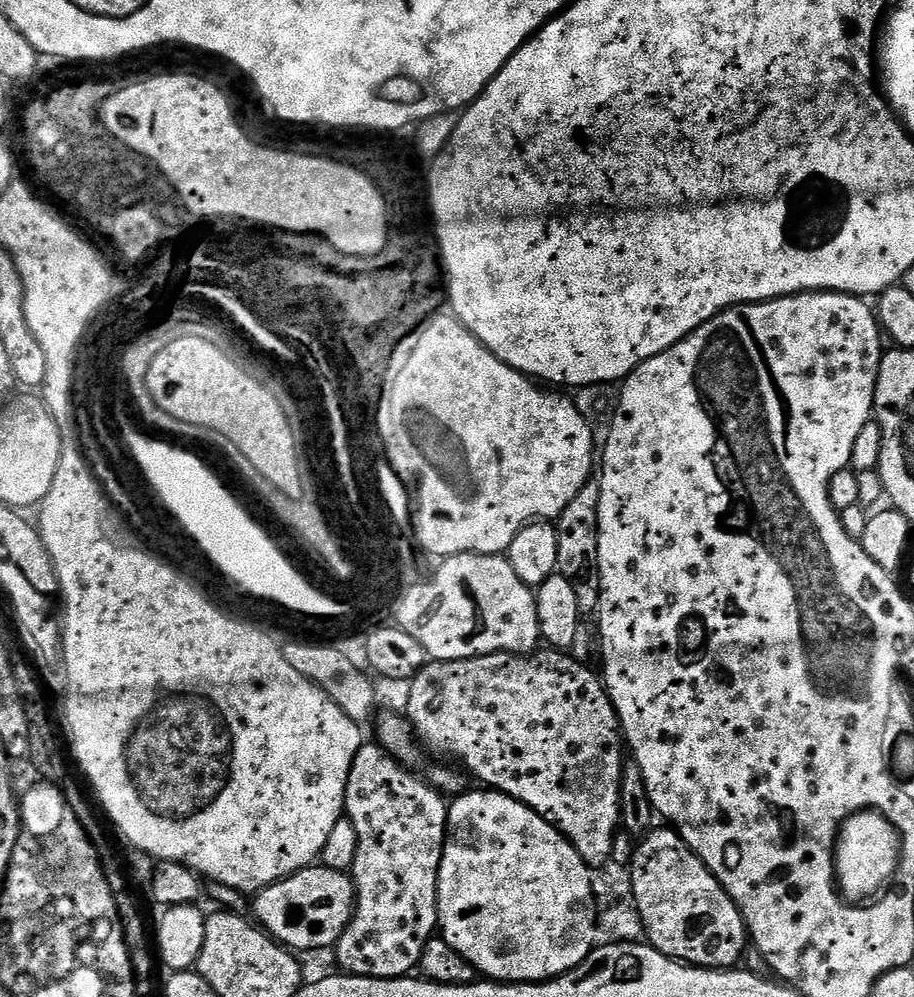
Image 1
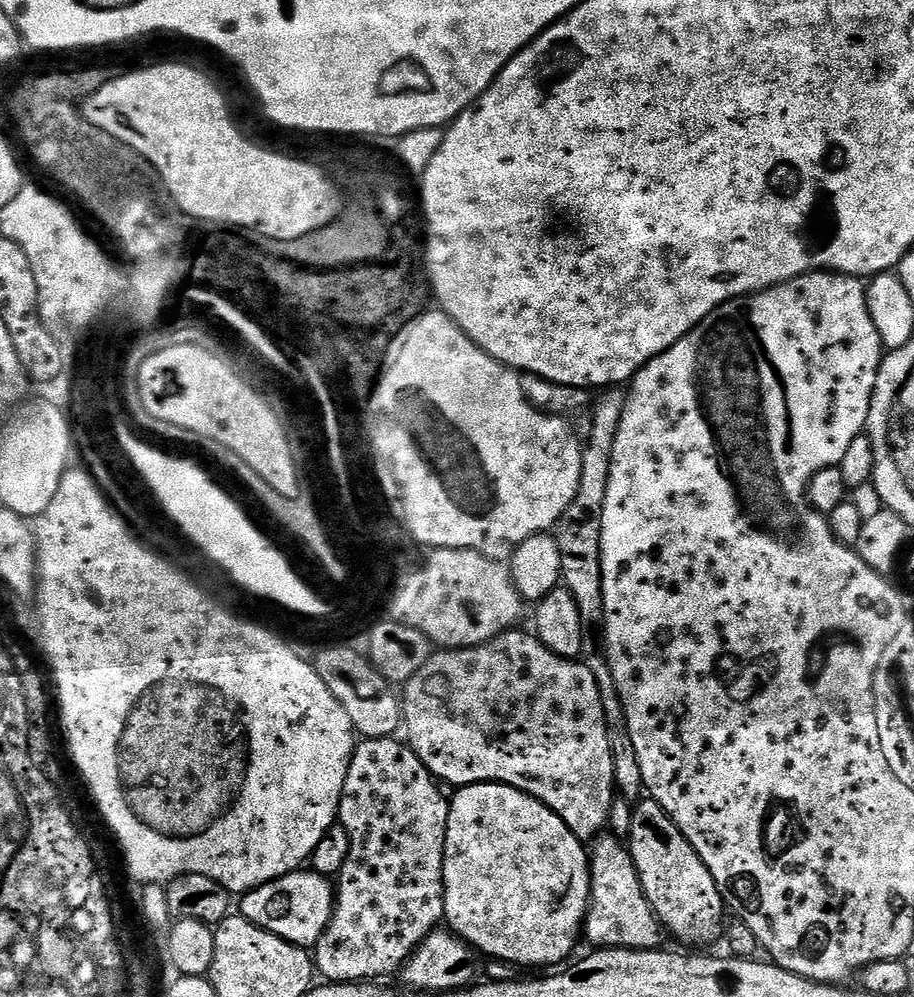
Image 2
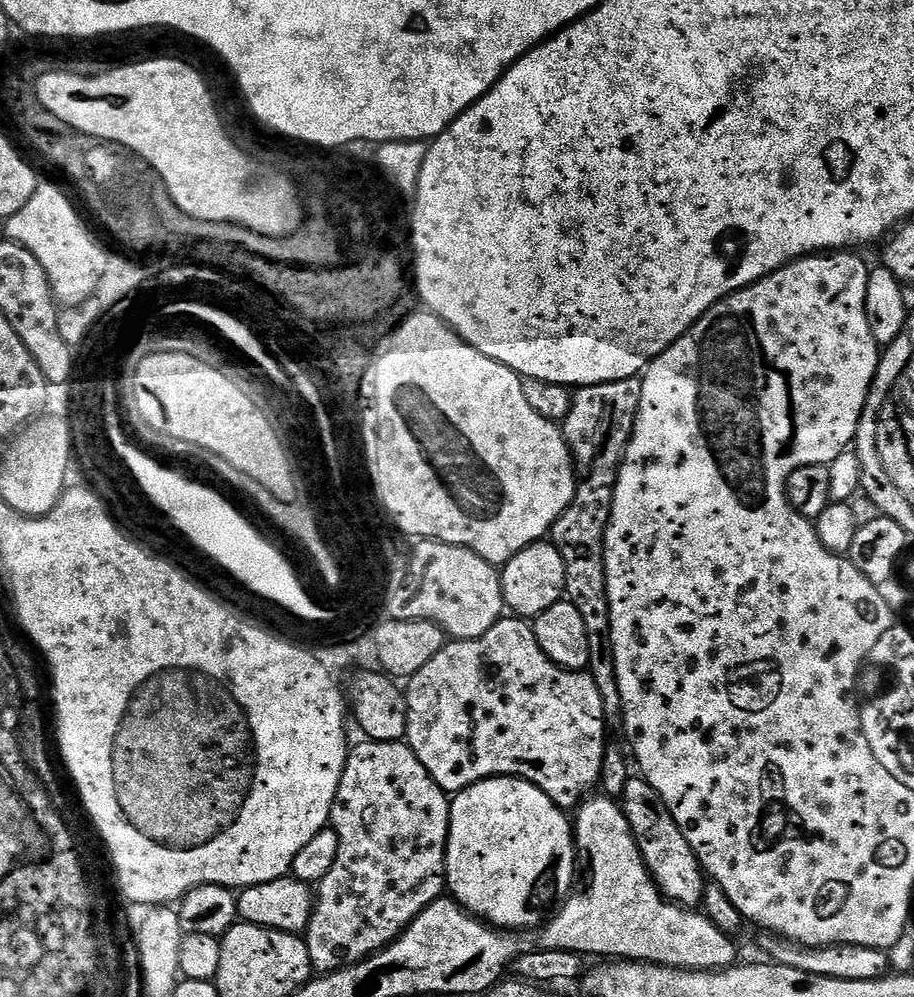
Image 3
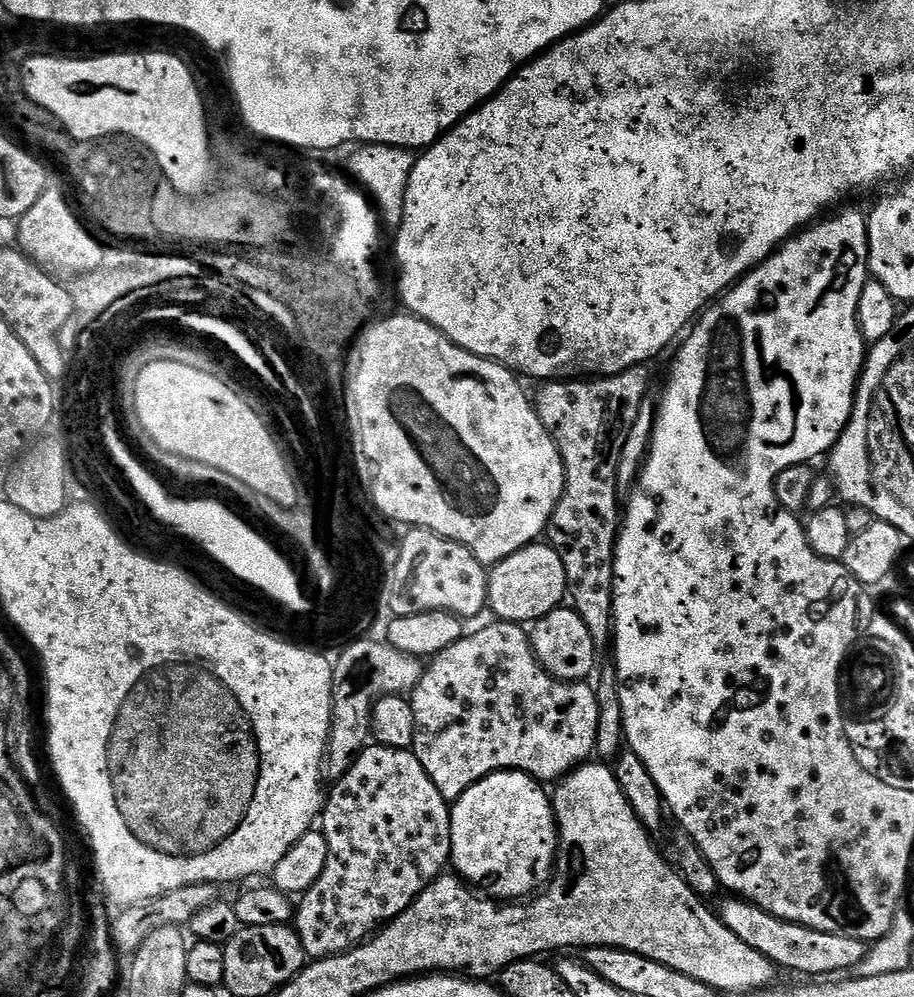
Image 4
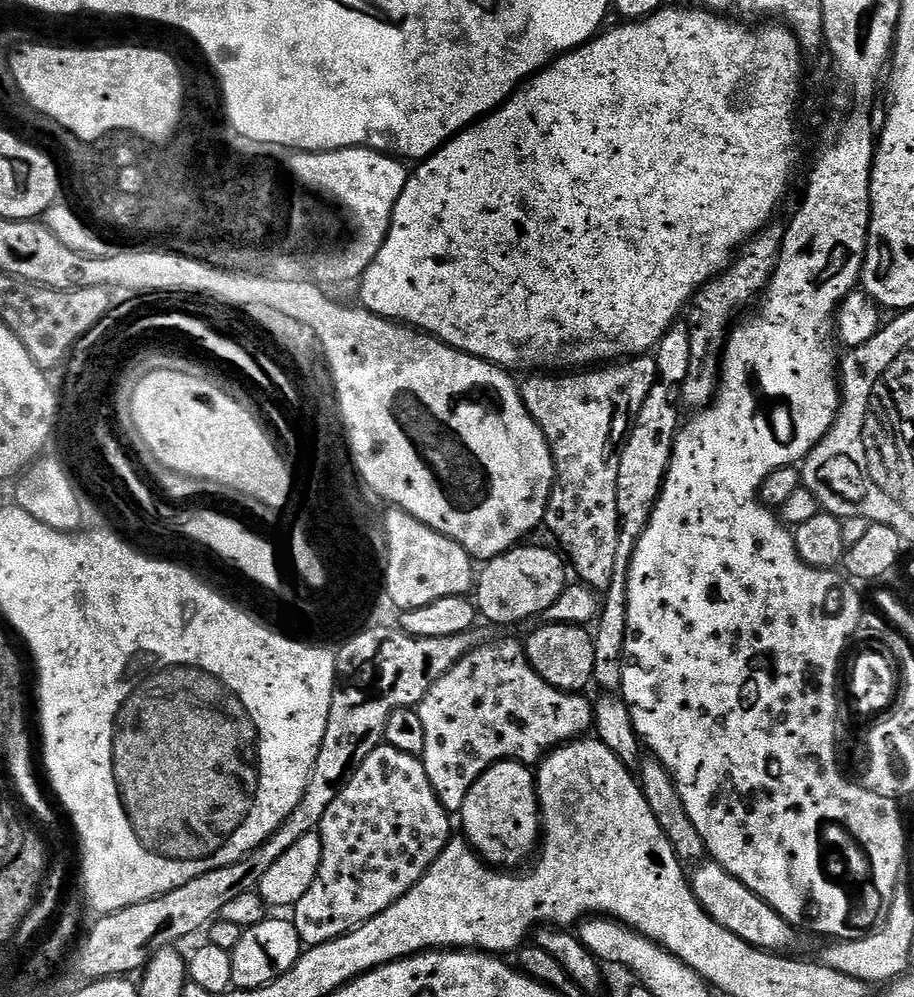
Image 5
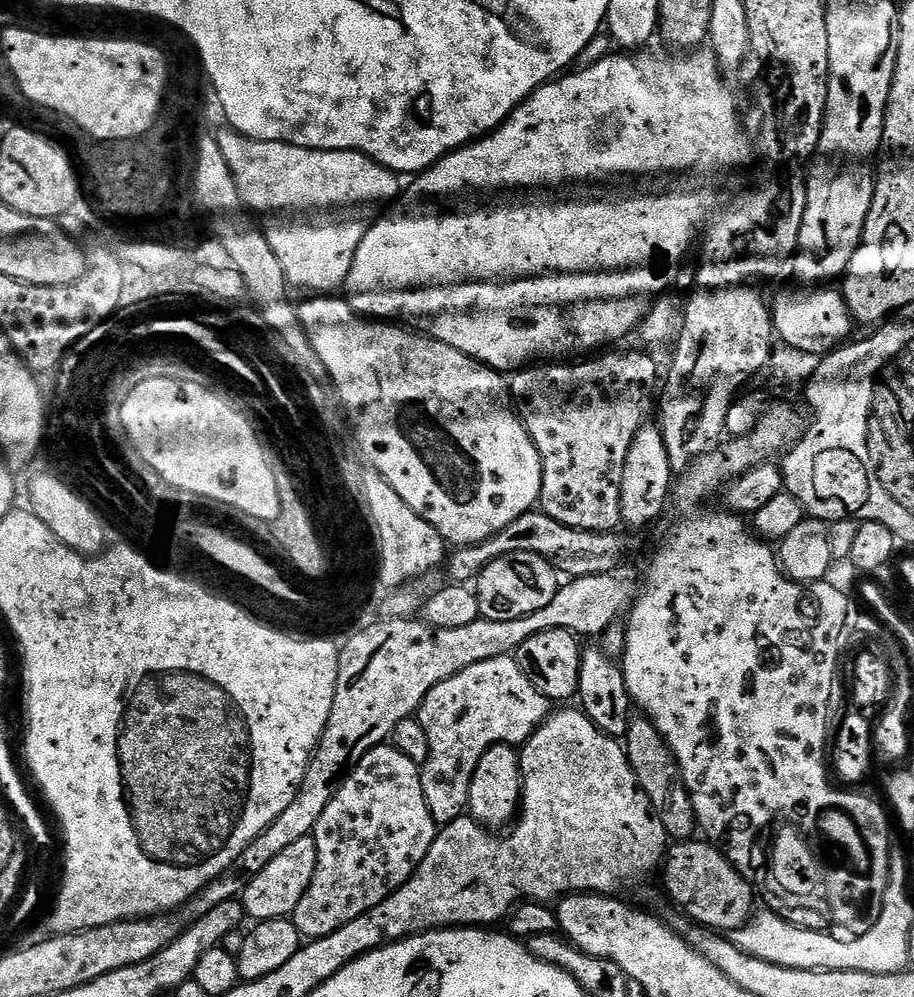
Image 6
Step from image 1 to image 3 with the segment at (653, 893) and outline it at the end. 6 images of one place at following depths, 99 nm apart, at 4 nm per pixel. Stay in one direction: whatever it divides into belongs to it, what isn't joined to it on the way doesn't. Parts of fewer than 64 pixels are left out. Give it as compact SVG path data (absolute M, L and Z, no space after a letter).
M629 778L622 807L626 822L630 822L630 830L638 842L638 850L660 892L674 904L695 909L704 896L706 873L700 867L700 860L694 854L690 842L686 842L686 834L678 830L678 822L674 822L674 814L670 814L666 802L662 802L658 790L654 790L654 786L650 786L646 779Z

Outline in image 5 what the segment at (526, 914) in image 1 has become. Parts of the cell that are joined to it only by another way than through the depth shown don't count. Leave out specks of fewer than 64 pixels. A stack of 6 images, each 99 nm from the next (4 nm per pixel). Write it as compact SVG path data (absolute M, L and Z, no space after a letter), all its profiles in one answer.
M517 760L493 764L476 779L466 794L458 819L464 823L463 835L468 843L485 862L501 870L519 869L520 863L537 851L542 839L540 802L536 798L533 769Z

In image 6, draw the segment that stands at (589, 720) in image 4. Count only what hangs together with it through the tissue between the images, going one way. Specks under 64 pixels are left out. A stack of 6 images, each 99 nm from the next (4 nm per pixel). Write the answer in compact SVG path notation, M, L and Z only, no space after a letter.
M515 655L474 662L474 666L466 666L466 670L446 678L446 682L438 682L438 686L426 694L420 704L418 719L422 730L426 730L426 738L430 738L430 758L422 765L420 777L422 790L426 794L426 806L430 806L430 814L437 826L454 822L467 809L474 770L478 770L482 754L486 754L486 750L495 744L522 746L544 724L553 708L553 701L546 699L534 682L522 674L522 666L518 666Z

